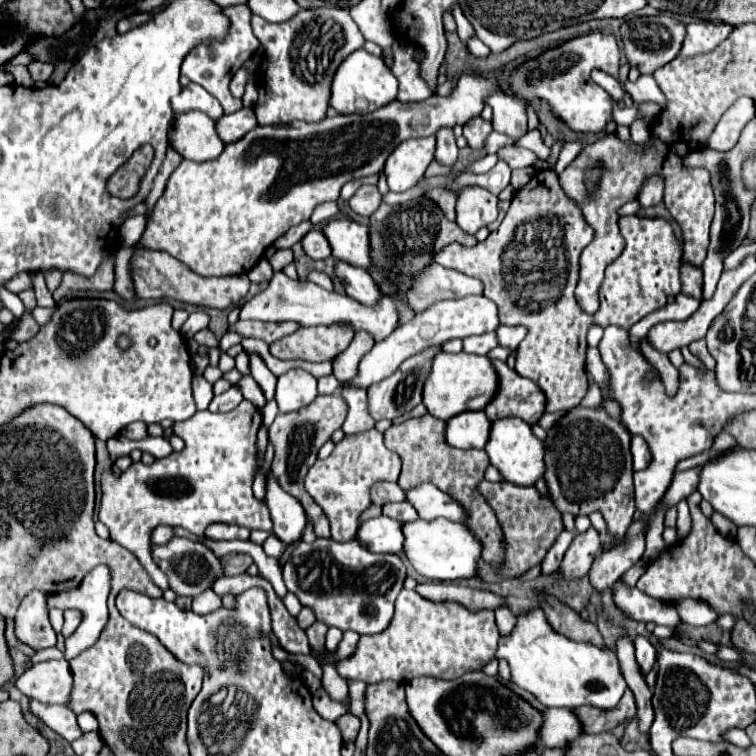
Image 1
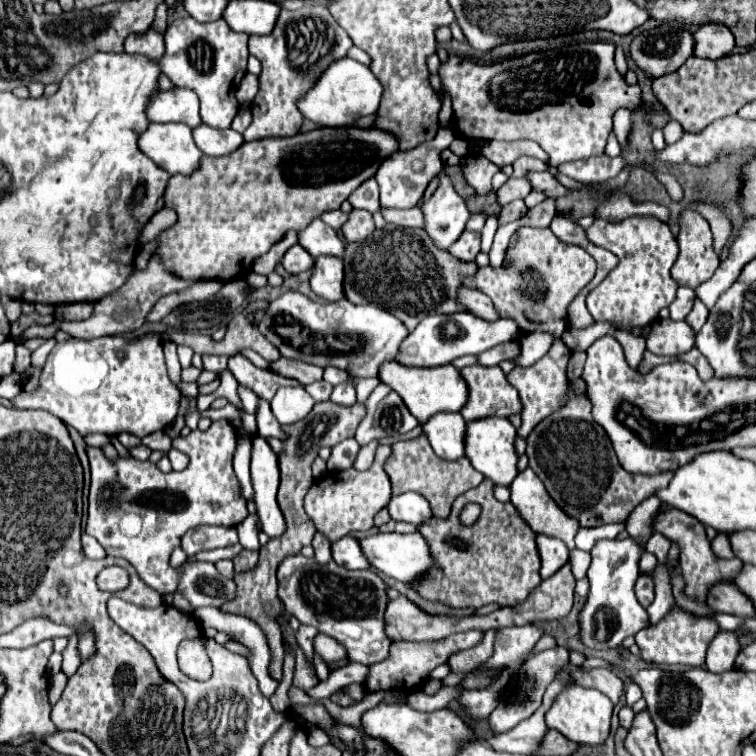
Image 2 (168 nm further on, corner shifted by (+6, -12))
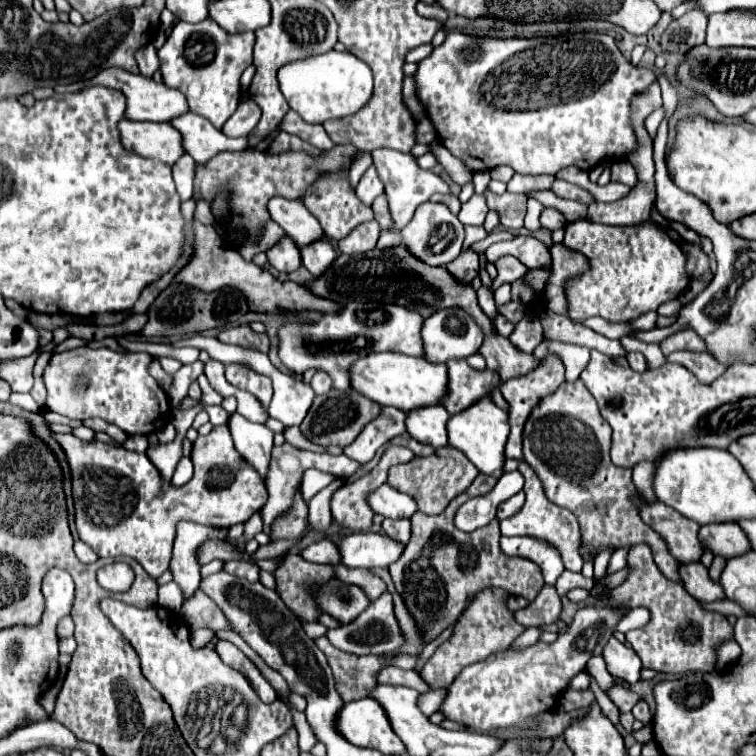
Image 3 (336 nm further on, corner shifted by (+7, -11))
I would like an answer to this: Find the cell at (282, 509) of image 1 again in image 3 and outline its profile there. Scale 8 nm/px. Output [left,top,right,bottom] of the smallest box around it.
[229,413,273,479]

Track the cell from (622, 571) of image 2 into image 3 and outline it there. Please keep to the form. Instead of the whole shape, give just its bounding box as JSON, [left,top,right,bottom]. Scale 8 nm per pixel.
[441,591,629,733]

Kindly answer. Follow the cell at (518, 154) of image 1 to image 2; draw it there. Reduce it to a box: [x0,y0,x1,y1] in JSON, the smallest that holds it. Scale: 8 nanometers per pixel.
[526,172,570,198]

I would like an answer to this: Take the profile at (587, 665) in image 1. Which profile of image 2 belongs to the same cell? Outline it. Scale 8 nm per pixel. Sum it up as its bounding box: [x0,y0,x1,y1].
[546,684,614,746]

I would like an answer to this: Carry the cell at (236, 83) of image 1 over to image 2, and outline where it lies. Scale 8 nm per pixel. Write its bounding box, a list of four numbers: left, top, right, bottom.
[236,74,258,106]

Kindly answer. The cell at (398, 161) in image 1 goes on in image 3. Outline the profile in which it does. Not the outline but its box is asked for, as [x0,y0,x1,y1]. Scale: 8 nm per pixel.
[371,149,451,229]

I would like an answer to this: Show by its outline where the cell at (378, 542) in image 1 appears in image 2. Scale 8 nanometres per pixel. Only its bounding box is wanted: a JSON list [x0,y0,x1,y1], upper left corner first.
[330,536,370,570]

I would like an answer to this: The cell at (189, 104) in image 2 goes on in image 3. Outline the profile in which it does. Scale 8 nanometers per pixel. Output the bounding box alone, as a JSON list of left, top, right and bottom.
[55,67,189,121]

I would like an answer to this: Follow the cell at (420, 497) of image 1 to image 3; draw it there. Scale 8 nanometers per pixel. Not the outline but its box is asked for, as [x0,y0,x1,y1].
[367,483,417,519]

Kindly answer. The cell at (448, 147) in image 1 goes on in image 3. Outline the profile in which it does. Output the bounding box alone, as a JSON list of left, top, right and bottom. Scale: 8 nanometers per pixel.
[401,203,463,267]

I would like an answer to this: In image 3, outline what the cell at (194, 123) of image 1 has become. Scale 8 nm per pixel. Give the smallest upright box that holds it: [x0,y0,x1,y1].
[119,119,185,167]

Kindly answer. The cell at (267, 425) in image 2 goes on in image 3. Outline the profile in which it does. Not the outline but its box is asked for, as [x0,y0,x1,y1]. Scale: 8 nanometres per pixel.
[283,427,325,453]

